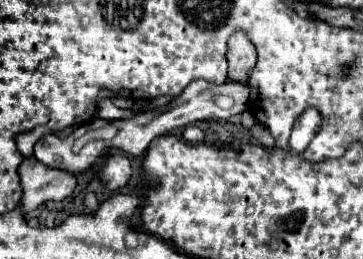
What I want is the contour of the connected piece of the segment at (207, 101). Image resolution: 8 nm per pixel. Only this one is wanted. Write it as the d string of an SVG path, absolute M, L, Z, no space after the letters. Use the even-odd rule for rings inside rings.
M193 81L177 99L173 99L169 105L165 107L157 107L157 109L151 109L151 111L145 111L141 115L135 115L131 119L125 119L121 123L115 123L117 125L117 133L113 137L113 147L115 149L121 149L133 157L143 157L149 143L155 139L155 137L161 137L177 127L187 127L195 121L201 121L201 119L229 119L229 117L235 117L243 111L247 111L249 107L249 95L251 95L251 89L249 89L249 83L223 83L223 85L213 85L213 83L207 83L207 81ZM217 95L223 95L223 97L231 97L233 99L233 107L229 109L221 109L219 105L215 105L213 97Z

